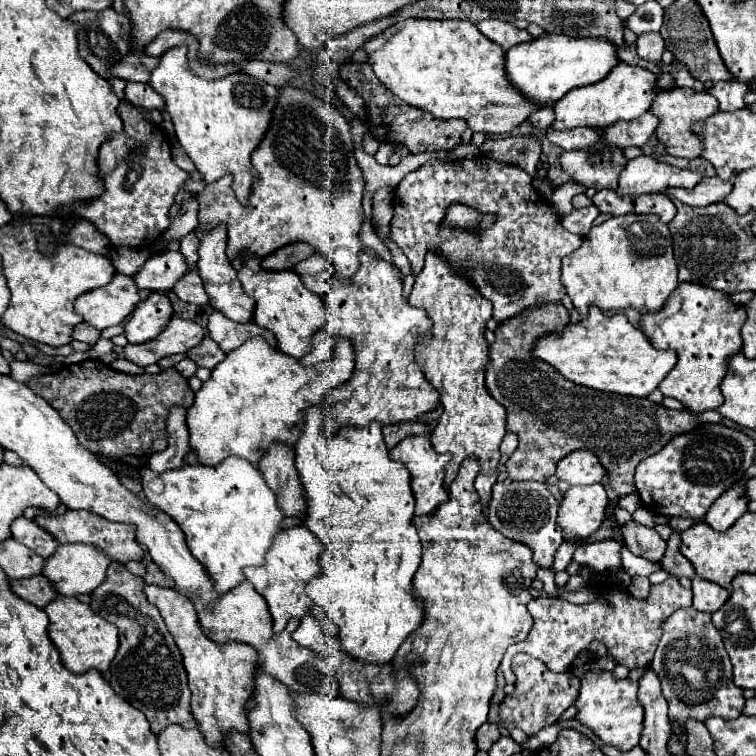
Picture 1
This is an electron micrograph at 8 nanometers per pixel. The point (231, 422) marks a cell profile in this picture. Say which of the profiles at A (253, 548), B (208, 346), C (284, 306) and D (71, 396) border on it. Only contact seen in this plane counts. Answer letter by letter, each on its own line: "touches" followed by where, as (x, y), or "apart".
A: touches (226, 458)
B: touches (219, 362)
C: touches (287, 354)
D: touches (193, 400)

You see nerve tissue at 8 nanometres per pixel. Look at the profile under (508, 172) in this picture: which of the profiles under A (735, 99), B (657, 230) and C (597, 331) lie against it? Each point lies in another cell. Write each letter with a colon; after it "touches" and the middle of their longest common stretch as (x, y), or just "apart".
A: apart
B: touches (560, 265)
C: apart

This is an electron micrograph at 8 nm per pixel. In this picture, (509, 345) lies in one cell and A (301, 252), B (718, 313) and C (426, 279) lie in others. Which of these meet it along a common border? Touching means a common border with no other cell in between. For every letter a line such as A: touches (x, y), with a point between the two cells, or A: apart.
A: apart
B: touches (690, 411)
C: touches (489, 392)

